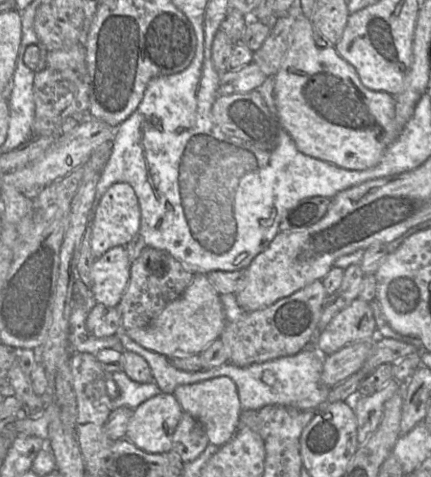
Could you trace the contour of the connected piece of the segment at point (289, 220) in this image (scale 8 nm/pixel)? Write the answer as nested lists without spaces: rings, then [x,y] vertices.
[[[322,196],[304,198],[285,214],[279,228],[283,232],[299,232],[316,224],[326,213],[330,199]]]

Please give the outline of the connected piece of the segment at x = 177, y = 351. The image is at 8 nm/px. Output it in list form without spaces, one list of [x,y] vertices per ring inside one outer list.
[[[194,274],[183,294],[167,304],[149,325],[129,329],[126,334],[143,348],[166,357],[200,354],[210,343],[220,337],[225,324],[220,294],[205,274]]]

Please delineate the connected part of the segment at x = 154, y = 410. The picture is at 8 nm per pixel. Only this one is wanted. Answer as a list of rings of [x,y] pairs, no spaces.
[[[161,392],[132,410],[125,439],[148,453],[170,452],[182,413],[174,395]]]

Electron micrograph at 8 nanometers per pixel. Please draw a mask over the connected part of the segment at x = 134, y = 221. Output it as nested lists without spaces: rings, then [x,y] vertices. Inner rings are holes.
[[[123,182],[111,185],[101,198],[94,214],[90,238],[90,246],[94,256],[100,257],[113,247],[125,246],[139,234],[140,224],[140,206],[134,189],[130,184]]]

